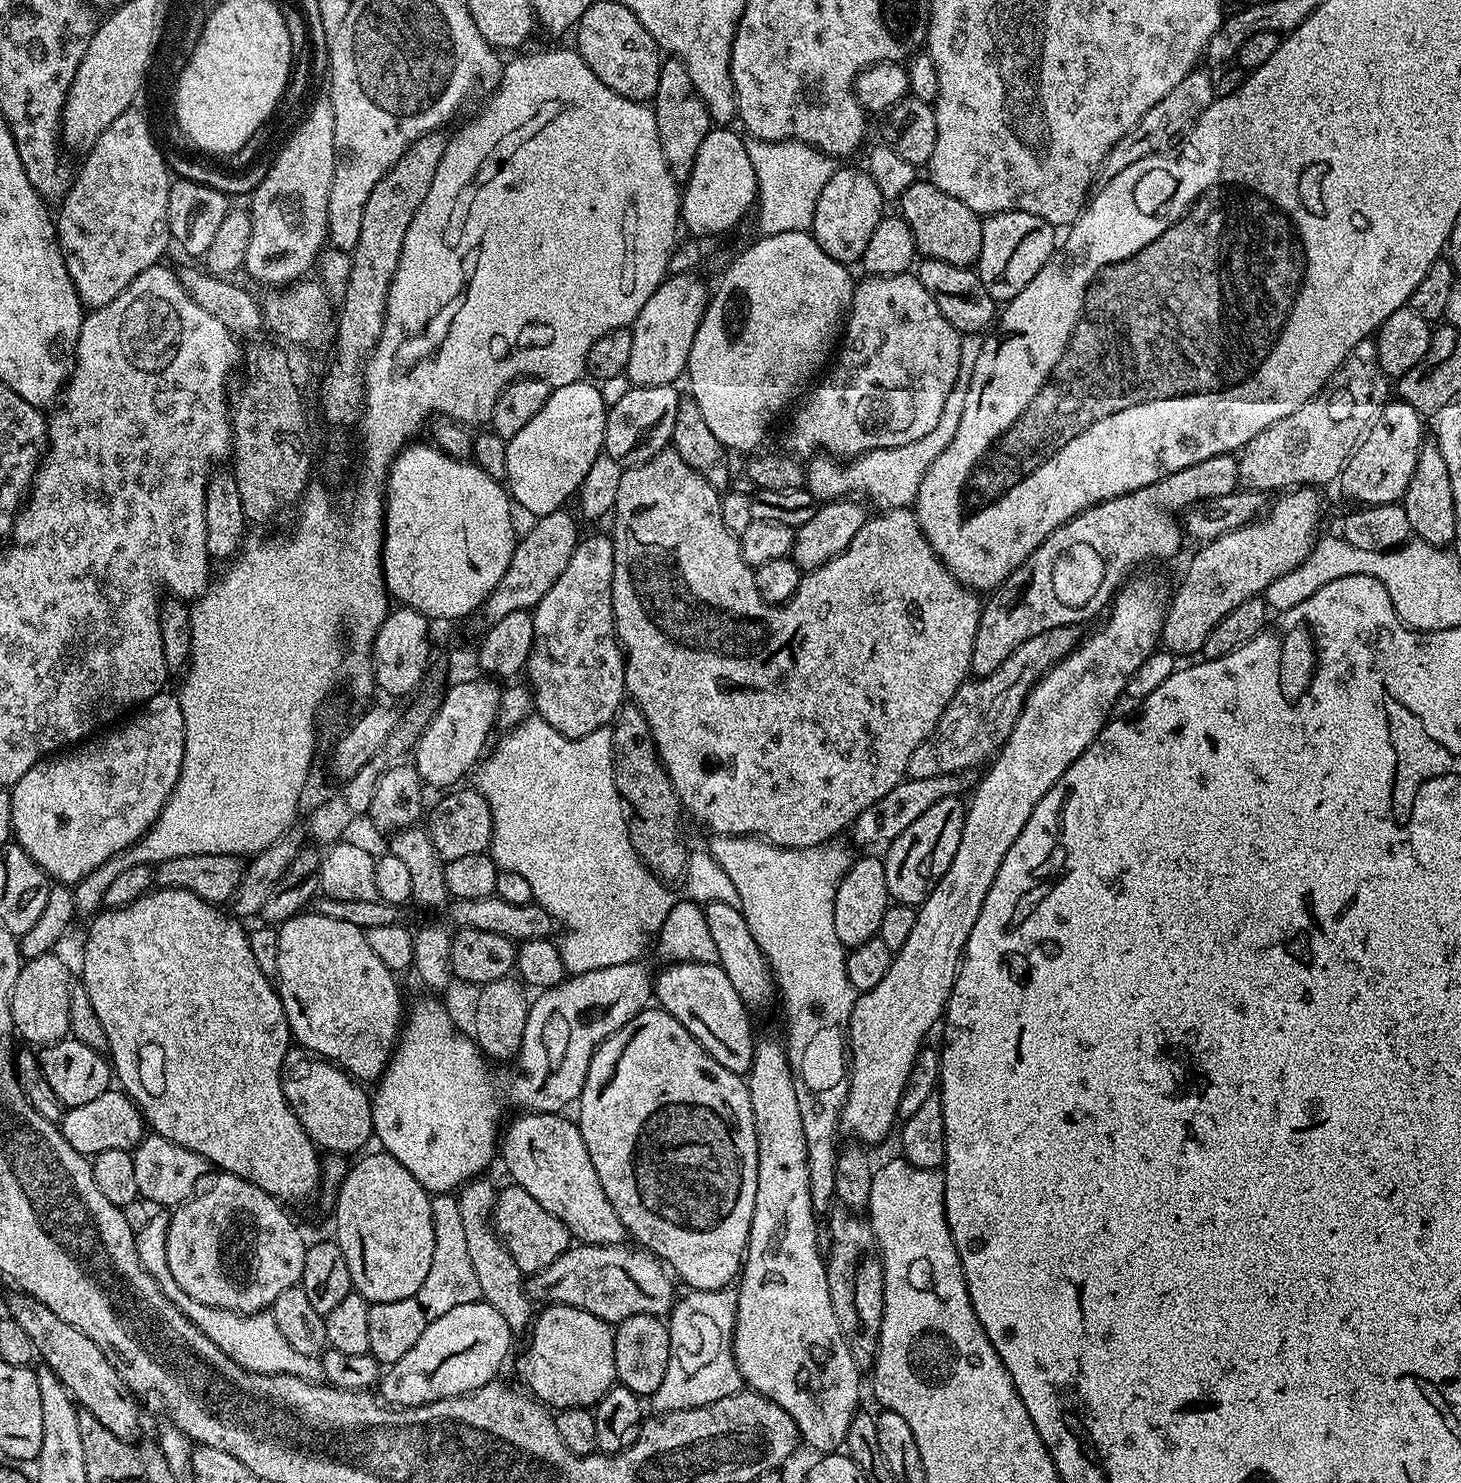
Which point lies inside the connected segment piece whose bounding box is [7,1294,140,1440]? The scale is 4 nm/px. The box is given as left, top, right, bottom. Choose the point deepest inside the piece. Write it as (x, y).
(85, 1369)

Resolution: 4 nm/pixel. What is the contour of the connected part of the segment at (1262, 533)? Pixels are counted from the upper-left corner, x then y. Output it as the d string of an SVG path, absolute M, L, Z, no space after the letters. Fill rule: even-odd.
M1297 486L1271 501L1266 514L1238 530L1207 541L1192 556L1180 585L1171 593L1164 626L1160 631L1163 647L1177 658L1203 653L1210 630L1246 598L1264 593L1266 586L1284 574L1290 574L1312 553L1321 535L1320 519L1324 500L1312 486Z

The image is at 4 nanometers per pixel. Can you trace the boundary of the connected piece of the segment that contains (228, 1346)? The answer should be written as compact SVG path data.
M167 1215L152 1216L141 1228L139 1225L136 1232L138 1258L142 1262L142 1266L146 1266L146 1270L156 1279L162 1294L166 1294L166 1298L170 1298L170 1302L174 1302L174 1306L178 1306L178 1310L182 1310L182 1314L186 1314L186 1318L190 1318L190 1322L194 1322L194 1326L198 1326L198 1330L202 1330L202 1334L206 1334L206 1338L210 1338L210 1342L214 1342L230 1359L238 1362L238 1366L262 1374L290 1374L303 1380L323 1381L324 1367L320 1364L319 1359L294 1350L294 1346L290 1346L290 1342L286 1342L282 1330L278 1330L278 1322L274 1322L271 1311L245 1314L231 1312L225 1308L206 1306L206 1302L198 1302L195 1298L190 1298L190 1294L186 1294L186 1290L182 1290L182 1286L178 1286L166 1260L168 1221Z

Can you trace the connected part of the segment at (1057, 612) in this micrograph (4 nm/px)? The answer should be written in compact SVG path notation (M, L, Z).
M1235 455L1206 458L1206 462L1194 462L1194 466L1186 466L1186 470L1178 470L1150 486L1095 504L1058 526L1058 530L1045 538L1042 546L1030 554L1023 566L1007 576L983 605L978 634L974 640L972 672L976 676L985 676L998 670L998 666L1002 666L1002 662L1006 662L1006 658L1010 658L1010 654L1014 654L1014 650L1026 642L1026 638L1034 638L1034 634L1042 634L1042 630L1067 624L1080 626L1083 625L1083 620L1098 615L1100 611L1103 613L1125 581L1137 571L1135 568L1139 564L1144 564L1147 560L1164 560L1179 550L1182 524L1178 515L1185 508L1199 500L1235 492L1240 483L1240 462Z

